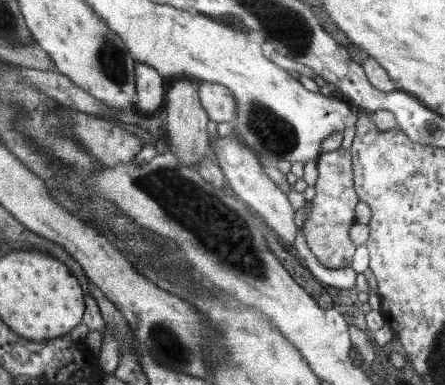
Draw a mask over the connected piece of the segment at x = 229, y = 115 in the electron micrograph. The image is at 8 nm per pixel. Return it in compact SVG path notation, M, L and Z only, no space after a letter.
M198 81L197 93L203 109L209 119L221 123L227 121L234 125L235 122L235 97L224 85L218 83Z

